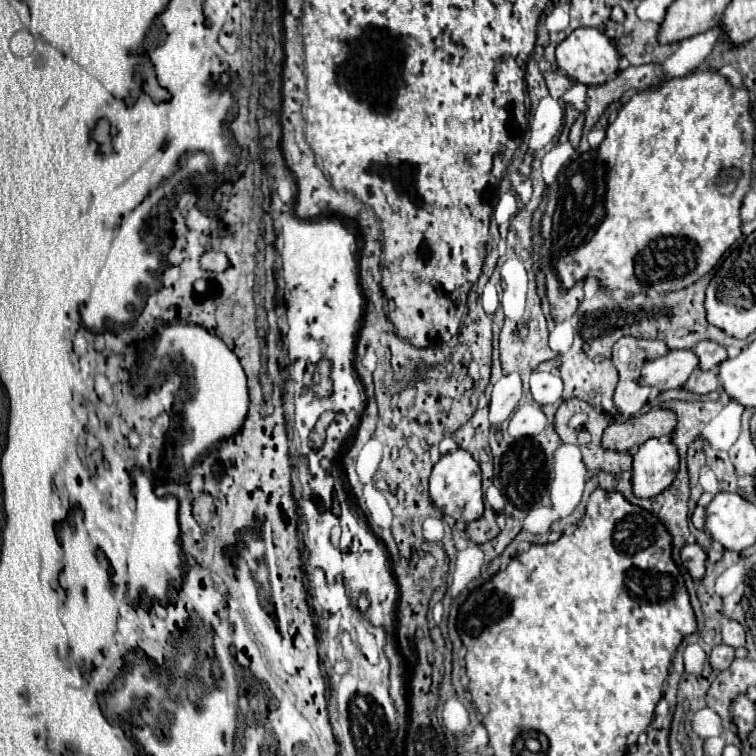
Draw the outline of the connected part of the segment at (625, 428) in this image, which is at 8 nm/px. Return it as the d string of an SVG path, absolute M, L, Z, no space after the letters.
M651 408L643 416L633 416L627 418L625 422L613 422L611 426L607 426L603 434L603 446L627 452L641 446L647 438L671 436L675 426L677 418L673 410Z

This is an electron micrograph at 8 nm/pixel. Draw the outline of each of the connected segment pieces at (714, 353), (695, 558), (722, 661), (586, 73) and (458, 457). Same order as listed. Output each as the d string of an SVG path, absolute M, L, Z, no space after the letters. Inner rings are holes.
M705 340L705 342L699 342L699 344L693 348L693 352L699 356L699 360L701 360L699 368L703 368L703 370L717 368L723 360L729 358L725 346L719 346L717 342L707 342L707 340Z
M687 544L681 550L681 558L685 568L689 570L689 574L695 580L701 580L705 576L705 568L707 568L707 554L699 544Z
M721 644L721 646L715 646L715 648L713 648L709 660L711 660L711 666L713 666L717 672L721 672L721 670L725 670L727 666L731 666L733 658L735 658L735 648Z
M577 28L557 46L557 66L567 78L587 86L599 86L611 80L619 72L619 58L617 46L597 28Z
M457 448L455 452L449 452L439 458L429 478L429 492L431 492L433 504L441 508L445 516L451 516L453 520L471 522L483 514L481 468L479 468L479 462L475 462L475 458L471 458L471 454L467 454L467 450L463 448Z

